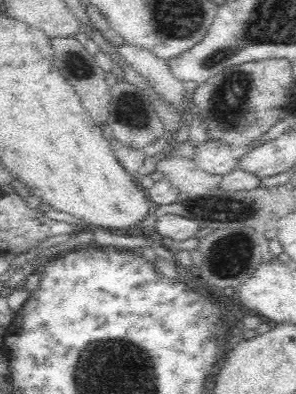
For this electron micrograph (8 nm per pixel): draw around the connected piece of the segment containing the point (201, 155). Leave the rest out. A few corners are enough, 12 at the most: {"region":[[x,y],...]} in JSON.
{"region":[[208,138],[192,158],[202,171],[223,176],[238,166],[231,146]]}

